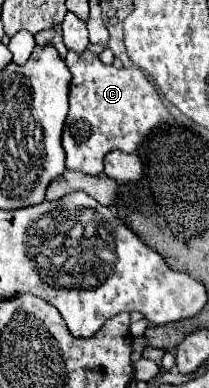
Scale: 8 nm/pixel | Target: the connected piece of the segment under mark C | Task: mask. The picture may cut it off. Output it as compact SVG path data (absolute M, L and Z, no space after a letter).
M68 52L66 56L66 66L72 74L70 80L70 114L64 124L64 136L62 136L62 146L66 150L66 168L68 170L78 170L90 176L100 176L104 174L104 156L112 150L122 150L122 152L136 152L144 138L158 126L166 124L170 120L170 112L166 110L158 90L154 84L144 76L140 68L114 68L106 66L100 62L100 58L94 52Z

